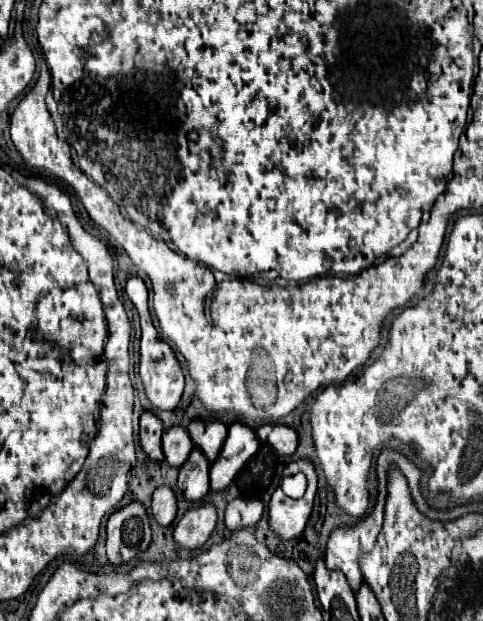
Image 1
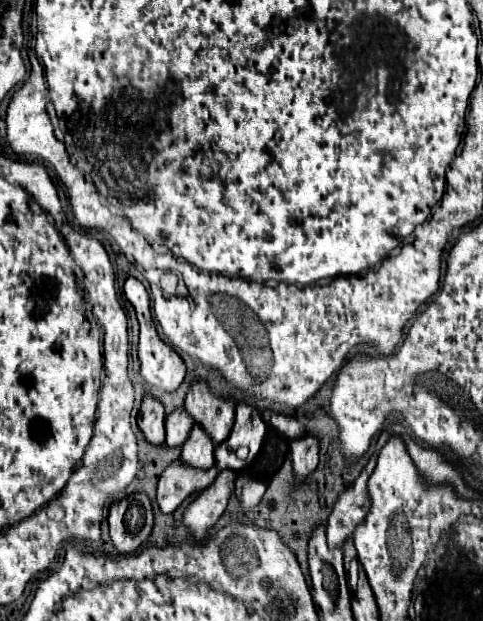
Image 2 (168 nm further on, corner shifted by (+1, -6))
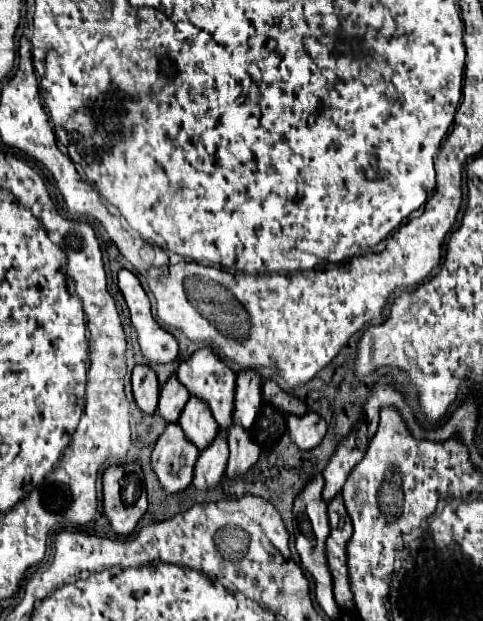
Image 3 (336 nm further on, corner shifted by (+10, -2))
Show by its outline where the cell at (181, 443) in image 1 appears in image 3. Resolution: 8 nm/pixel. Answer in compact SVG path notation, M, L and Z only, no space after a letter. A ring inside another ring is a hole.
M173 374L167 380L167 384L161 386L161 398L157 410L161 412L165 422L177 422L187 400L189 400L189 390L185 390L185 386L181 386L181 382L177 382L177 376Z

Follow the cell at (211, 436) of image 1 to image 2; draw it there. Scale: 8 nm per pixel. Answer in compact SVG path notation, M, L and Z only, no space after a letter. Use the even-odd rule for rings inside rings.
M192 384L190 392L186 394L184 408L212 438L214 446L218 446L230 434L234 424L234 402L212 396L206 384Z

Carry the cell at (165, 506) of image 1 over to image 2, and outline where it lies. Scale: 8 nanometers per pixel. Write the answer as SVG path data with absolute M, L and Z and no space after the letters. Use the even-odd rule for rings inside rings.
M180 460L170 464L164 470L156 492L156 500L162 514L172 514L182 504L182 500L190 496L194 490L210 486L216 474L216 466L210 470L194 470L184 466Z

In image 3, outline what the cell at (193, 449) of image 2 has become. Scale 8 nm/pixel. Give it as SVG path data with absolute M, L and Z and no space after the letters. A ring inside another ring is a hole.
M189 398L187 406L181 412L179 424L185 430L185 436L199 450L203 450L209 442L213 442L213 438L219 432L217 422L213 422L213 414L209 414L209 406L205 406L201 398Z

